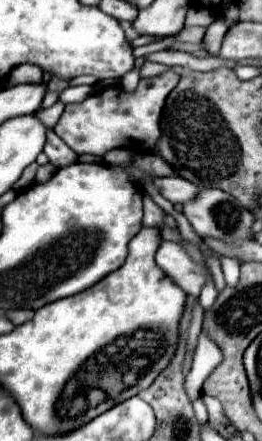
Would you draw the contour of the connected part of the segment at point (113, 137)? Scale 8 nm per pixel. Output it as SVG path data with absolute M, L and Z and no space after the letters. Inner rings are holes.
M169 69L161 75L141 79L133 93L127 93L121 85L111 85L89 95L81 103L65 105L65 111L53 129L77 155L89 153L103 157L111 149L133 149L137 155L157 153L157 141L161 139L161 111L167 95L177 83L179 75Z

